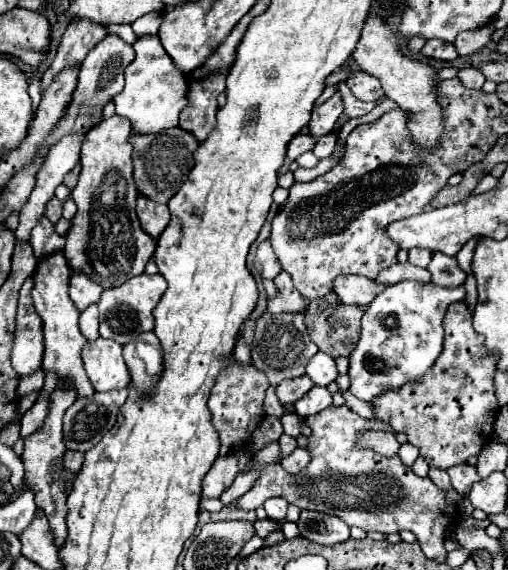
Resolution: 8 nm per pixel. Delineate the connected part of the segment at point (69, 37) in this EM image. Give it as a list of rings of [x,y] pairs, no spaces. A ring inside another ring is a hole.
[[[87,18],[73,20],[61,38],[61,44],[57,48],[57,56],[55,56],[51,68],[43,74],[41,88],[47,88],[53,82],[55,74],[59,74],[65,66],[75,64],[75,62],[83,62],[85,54],[97,42],[101,42],[105,36],[107,36],[105,26],[99,26],[95,22],[87,22]]]

